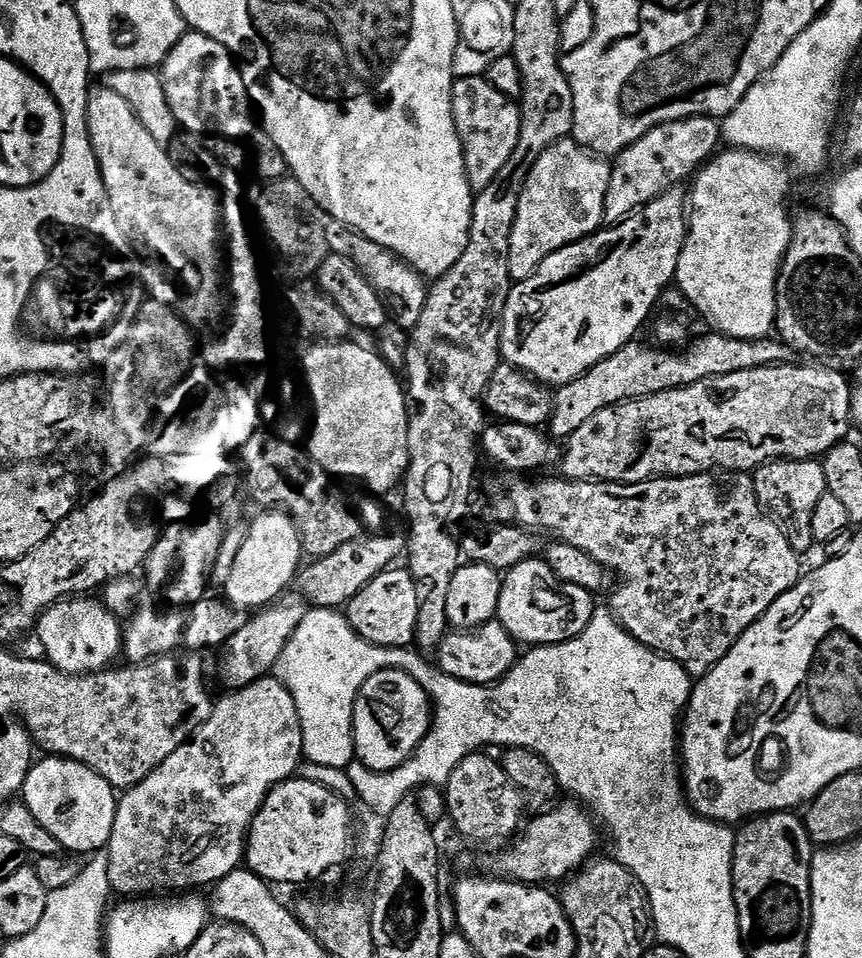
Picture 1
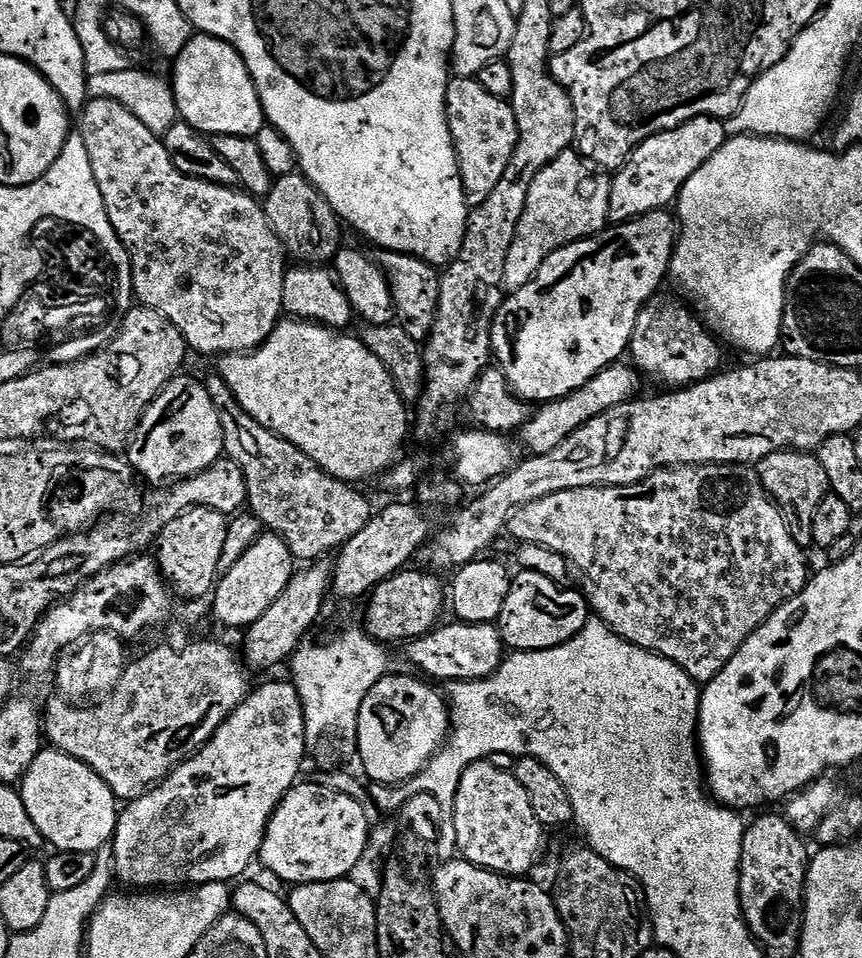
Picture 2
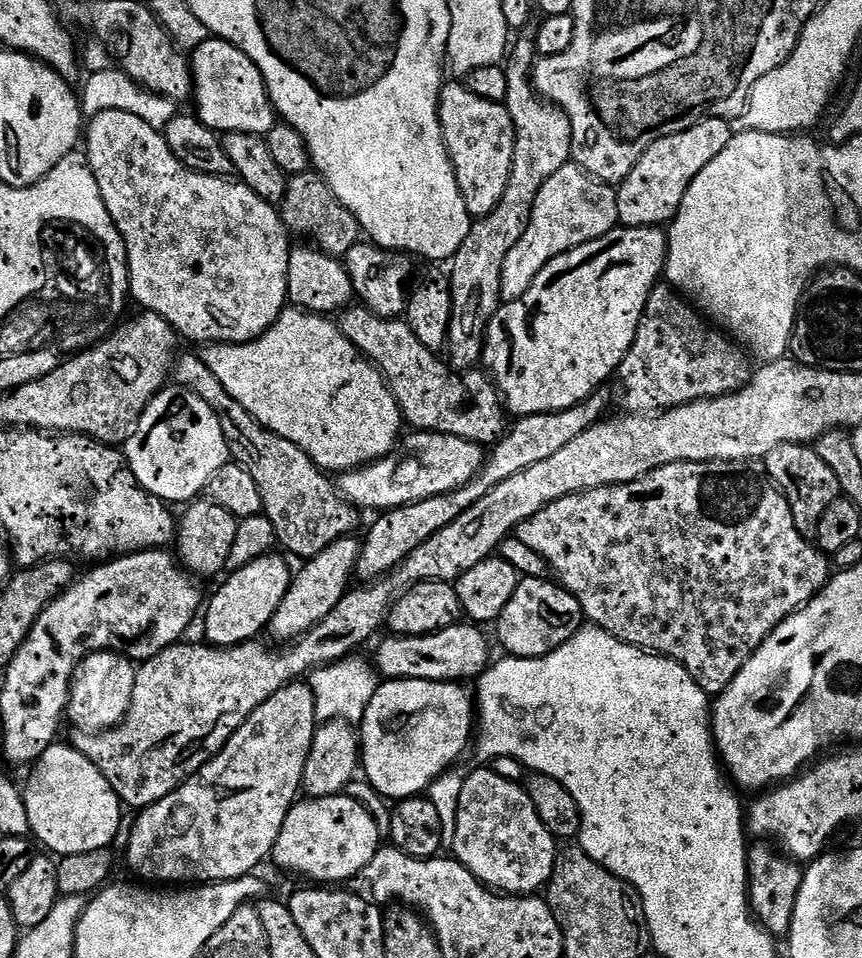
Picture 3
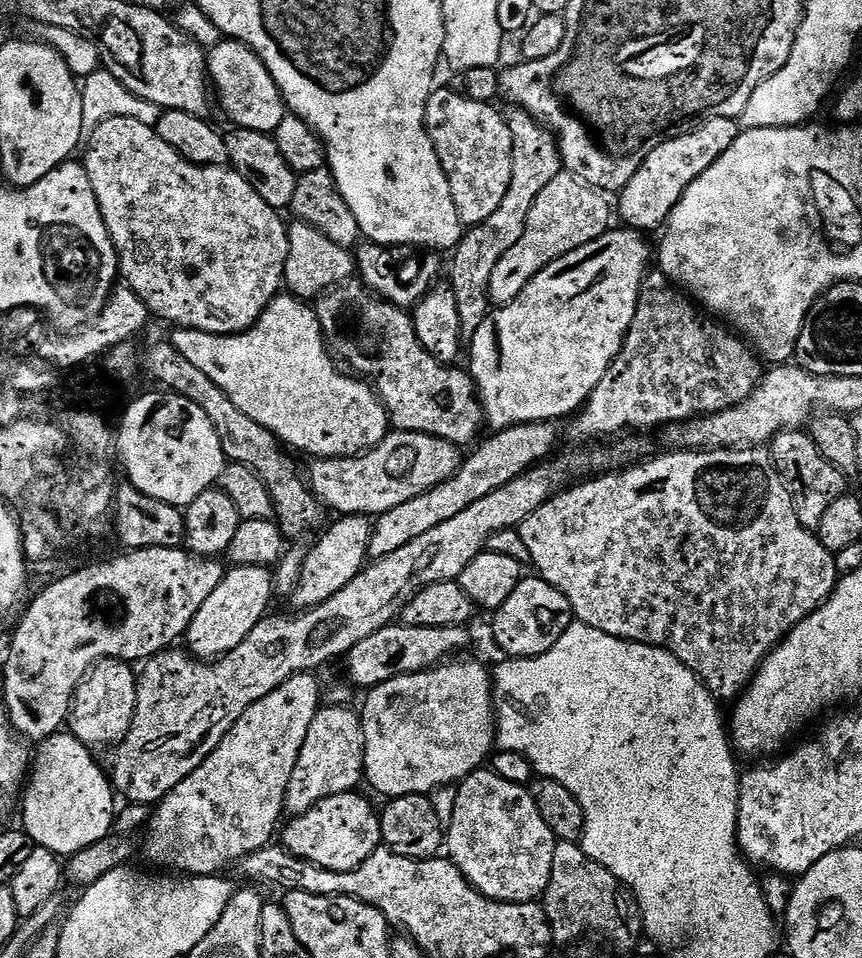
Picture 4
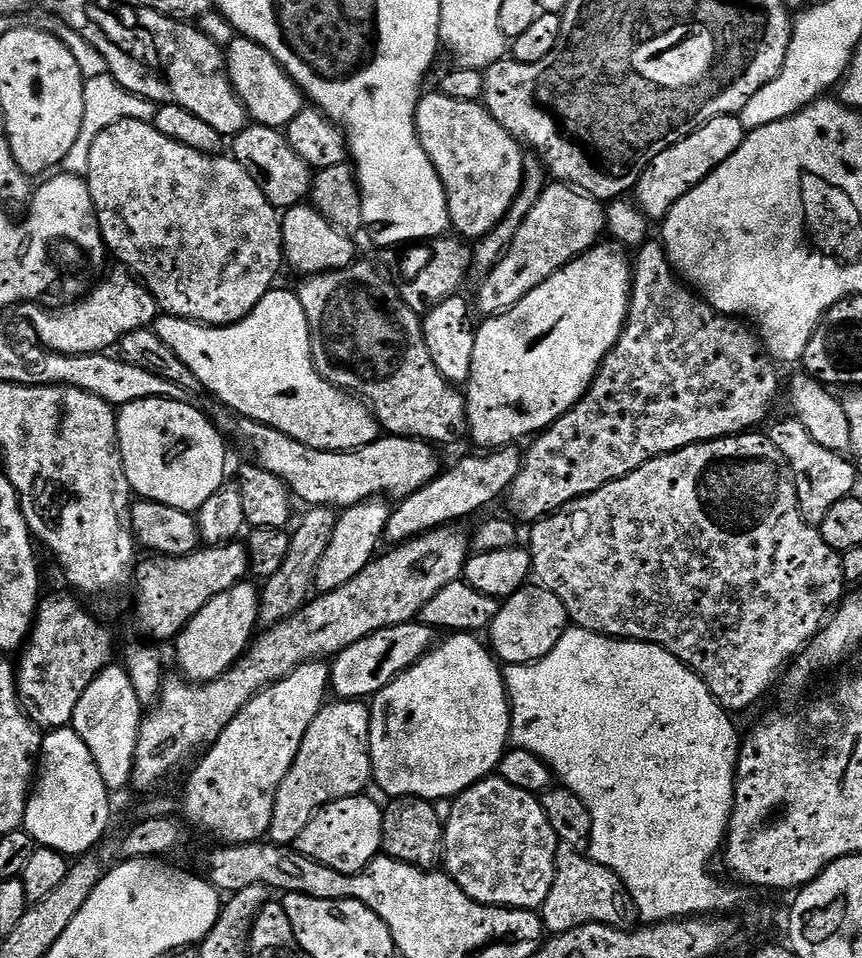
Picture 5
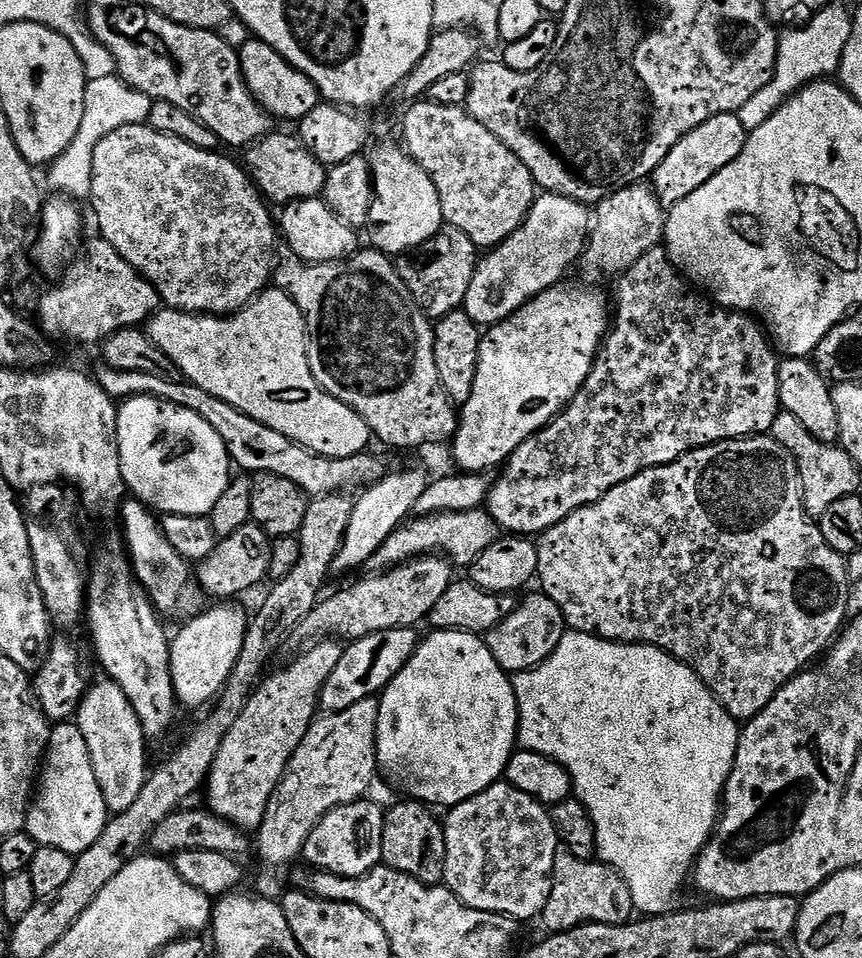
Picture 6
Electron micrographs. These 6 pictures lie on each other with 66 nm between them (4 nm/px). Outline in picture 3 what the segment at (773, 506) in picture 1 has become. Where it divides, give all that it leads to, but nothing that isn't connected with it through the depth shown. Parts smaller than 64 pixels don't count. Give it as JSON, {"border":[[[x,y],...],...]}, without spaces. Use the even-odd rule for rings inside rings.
{"border":[[[779,444],[774,446],[762,458],[765,472],[779,488],[790,506],[790,514],[794,516],[794,526],[806,537],[815,537],[818,530],[818,518],[822,518],[822,510],[830,501],[841,495],[838,478],[834,478],[834,470],[818,458],[815,447],[807,444]]]}

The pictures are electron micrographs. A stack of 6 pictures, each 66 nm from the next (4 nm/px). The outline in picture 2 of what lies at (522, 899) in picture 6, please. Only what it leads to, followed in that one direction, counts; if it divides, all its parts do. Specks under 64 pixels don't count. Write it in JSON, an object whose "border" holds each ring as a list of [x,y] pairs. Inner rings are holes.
{"border":[[[488,759],[474,762],[460,775],[454,802],[454,830],[456,852],[463,859],[476,868],[513,878],[524,878],[531,873],[528,871],[540,860],[546,835],[515,775],[492,766]]]}

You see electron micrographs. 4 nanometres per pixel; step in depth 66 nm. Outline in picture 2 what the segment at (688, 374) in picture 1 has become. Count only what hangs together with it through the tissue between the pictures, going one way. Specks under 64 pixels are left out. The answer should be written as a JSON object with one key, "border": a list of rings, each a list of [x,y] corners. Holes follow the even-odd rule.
{"border":[[[617,362],[609,368],[603,368],[598,375],[590,378],[590,382],[586,382],[586,386],[574,390],[561,400],[541,403],[537,407],[540,409],[537,412],[535,409],[524,421],[523,427],[519,429],[518,436],[523,447],[534,456],[550,454],[550,450],[554,450],[562,442],[566,442],[566,438],[570,438],[570,434],[574,434],[574,430],[586,426],[586,422],[590,422],[590,418],[598,418],[598,414],[619,404],[626,404],[633,399],[639,393],[636,391],[640,388],[640,380],[642,381],[641,373],[631,363]]]}

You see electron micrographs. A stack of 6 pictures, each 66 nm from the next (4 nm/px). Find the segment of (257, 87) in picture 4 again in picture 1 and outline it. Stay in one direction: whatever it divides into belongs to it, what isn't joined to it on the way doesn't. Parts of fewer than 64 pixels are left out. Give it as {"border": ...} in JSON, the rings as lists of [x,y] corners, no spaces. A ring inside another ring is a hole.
{"border":[[[185,31],[184,37],[170,50],[159,69],[160,81],[166,92],[166,102],[170,102],[170,110],[174,110],[174,118],[181,129],[192,134],[219,134],[237,138],[251,137],[254,131],[254,105],[248,98],[246,82],[242,82],[240,65],[231,52],[226,50],[214,38],[206,38],[201,32]]]}

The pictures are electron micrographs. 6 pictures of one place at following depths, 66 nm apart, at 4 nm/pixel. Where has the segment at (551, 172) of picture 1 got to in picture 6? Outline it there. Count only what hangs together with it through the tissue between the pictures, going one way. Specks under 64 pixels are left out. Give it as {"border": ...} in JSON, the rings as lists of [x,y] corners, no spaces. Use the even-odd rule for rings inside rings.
{"border":[[[544,192],[543,194],[537,195],[535,202],[532,203],[532,209],[528,211],[528,217],[524,219],[524,225],[522,225],[513,236],[506,238],[503,242],[501,242],[497,248],[491,249],[491,251],[485,255],[488,256],[485,260],[483,257],[483,259],[477,263],[476,273],[474,274],[474,282],[470,282],[470,290],[466,290],[466,298],[464,299],[464,306],[462,309],[463,312],[470,314],[472,321],[478,325],[491,326],[493,324],[497,324],[498,322],[502,322],[506,317],[515,314],[523,304],[530,302],[538,294],[545,292],[547,288],[557,287],[557,285],[565,279],[563,276],[567,274],[568,267],[570,267],[572,263],[575,265],[583,256],[584,250],[588,244],[589,231],[592,225],[593,213],[590,211],[589,205],[580,204],[578,201],[572,200],[568,196],[559,196],[553,192]]]}

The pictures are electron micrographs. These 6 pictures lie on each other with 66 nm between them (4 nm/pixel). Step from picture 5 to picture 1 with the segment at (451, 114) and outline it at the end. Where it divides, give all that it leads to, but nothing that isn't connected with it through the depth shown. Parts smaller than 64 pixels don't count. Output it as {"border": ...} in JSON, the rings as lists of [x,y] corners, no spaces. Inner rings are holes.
{"border":[[[461,76],[452,85],[454,122],[462,142],[468,181],[473,193],[479,194],[498,178],[502,166],[510,162],[520,133],[520,105],[506,94],[494,90],[484,76]]]}

